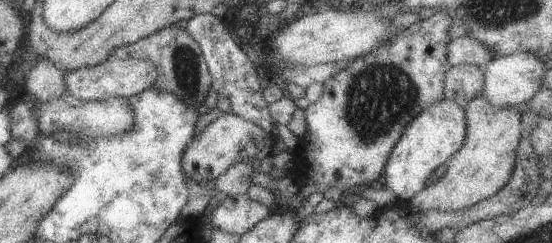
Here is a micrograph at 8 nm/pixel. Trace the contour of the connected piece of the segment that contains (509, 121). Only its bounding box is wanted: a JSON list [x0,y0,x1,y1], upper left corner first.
[409,93,523,213]

